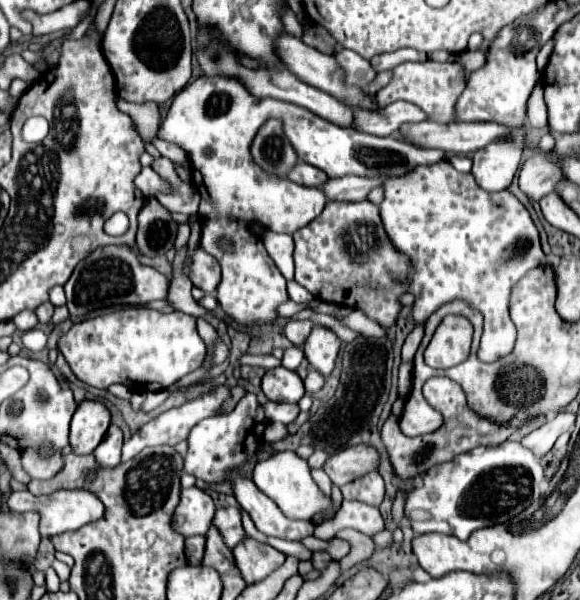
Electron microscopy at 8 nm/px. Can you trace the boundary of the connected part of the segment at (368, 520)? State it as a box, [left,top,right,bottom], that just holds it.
[315,501,383,539]

